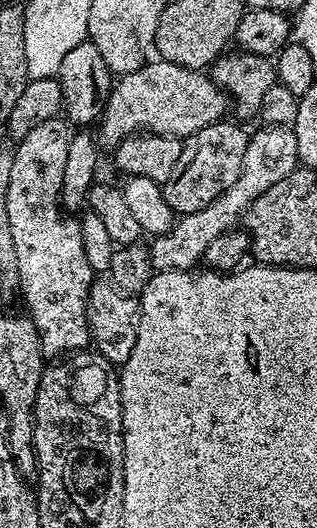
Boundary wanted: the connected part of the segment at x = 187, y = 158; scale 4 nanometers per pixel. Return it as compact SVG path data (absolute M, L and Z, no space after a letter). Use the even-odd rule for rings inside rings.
M221 122L198 130L193 136L183 137L182 154L178 154L178 163L170 170L170 178L163 184L164 200L172 207L173 213L185 216L194 214L214 198L218 198L234 182L242 170L242 158L246 154L249 133L243 132L236 124Z

